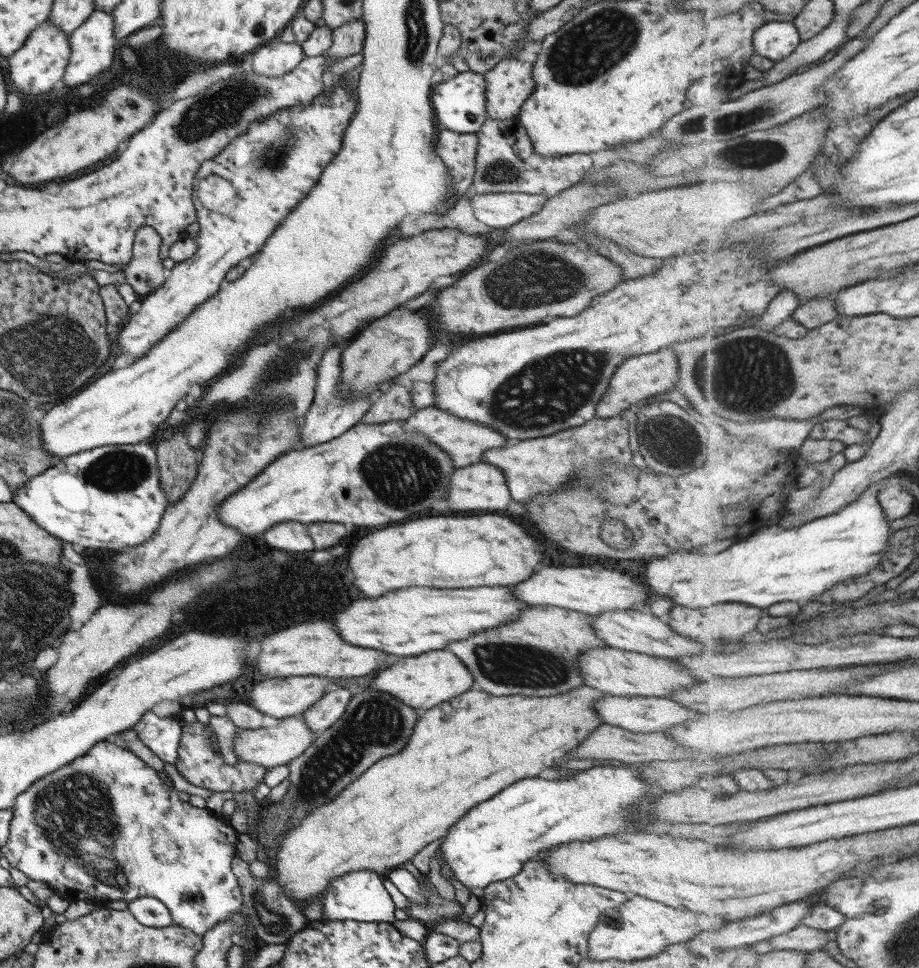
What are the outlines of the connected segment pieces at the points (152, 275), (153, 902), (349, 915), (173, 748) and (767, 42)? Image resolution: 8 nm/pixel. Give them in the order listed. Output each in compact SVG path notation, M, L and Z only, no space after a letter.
M141 226L136 231L132 258L123 268L126 282L137 294L149 294L162 286L168 270L159 257L161 238L151 226Z
M140 897L128 902L128 910L136 920L149 927L165 927L174 924L168 907L154 897Z
M362 869L347 872L345 875L333 878L323 896L323 918L328 921L357 920L364 922L396 922L394 902L384 887L384 882L372 869Z
M152 711L147 712L132 729L140 742L158 758L168 764L175 764L178 756L182 722L178 717L159 718Z
M774 21L758 29L755 44L758 54L780 61L793 55L803 43L794 21Z

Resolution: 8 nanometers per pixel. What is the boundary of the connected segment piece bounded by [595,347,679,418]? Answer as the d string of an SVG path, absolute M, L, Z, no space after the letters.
M671 347L640 356L627 358L612 375L608 388L603 392L596 407L596 417L610 418L622 415L626 409L656 394L674 388L679 377L678 356Z

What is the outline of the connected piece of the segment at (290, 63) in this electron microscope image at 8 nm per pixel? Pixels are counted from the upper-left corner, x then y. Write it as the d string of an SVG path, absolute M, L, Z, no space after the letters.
M271 40L253 54L250 68L262 76L282 76L294 70L306 57L298 42Z

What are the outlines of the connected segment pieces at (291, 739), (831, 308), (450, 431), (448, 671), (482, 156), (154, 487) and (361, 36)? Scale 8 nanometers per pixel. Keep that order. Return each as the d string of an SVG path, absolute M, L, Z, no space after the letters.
M289 717L282 719L280 724L273 728L258 728L257 730L240 730L236 732L233 740L234 752L238 759L245 760L254 764L259 764L267 770L282 764L289 764L297 756L300 756L312 742L316 739L316 734L310 732L308 724L304 718Z
M806 300L793 318L811 330L834 322L840 315L837 300Z
M425 407L417 409L403 421L403 425L407 431L411 433L422 433L426 435L438 448L442 448L442 452L450 455L452 462L458 468L462 466L470 466L483 462L483 454L490 449L501 448L506 446L512 440L508 440L501 432L495 428L486 426L485 424L466 420L448 412L446 409L437 409L436 407Z
M448 649L431 651L416 657L402 657L402 662L394 662L388 665L388 670L378 672L373 680L364 680L364 686L374 688L378 692L386 692L404 704L417 710L428 710L439 704L456 699L460 695L470 691L475 685L472 674L464 666L464 662L458 656L450 653Z
M519 115L508 120L486 119L480 131L475 132L478 146L476 168L467 195L484 192L515 192L543 194L546 199L571 188L592 169L589 154L572 154L561 157L542 156L536 152L528 131L522 126Z
M147 442L120 444L57 460L52 468L21 486L12 501L39 527L74 546L122 550L144 544L158 530L169 504L158 484L155 448Z
M353 20L335 28L331 32L332 44L326 55L329 60L340 60L362 53L365 41L365 24L361 20Z

